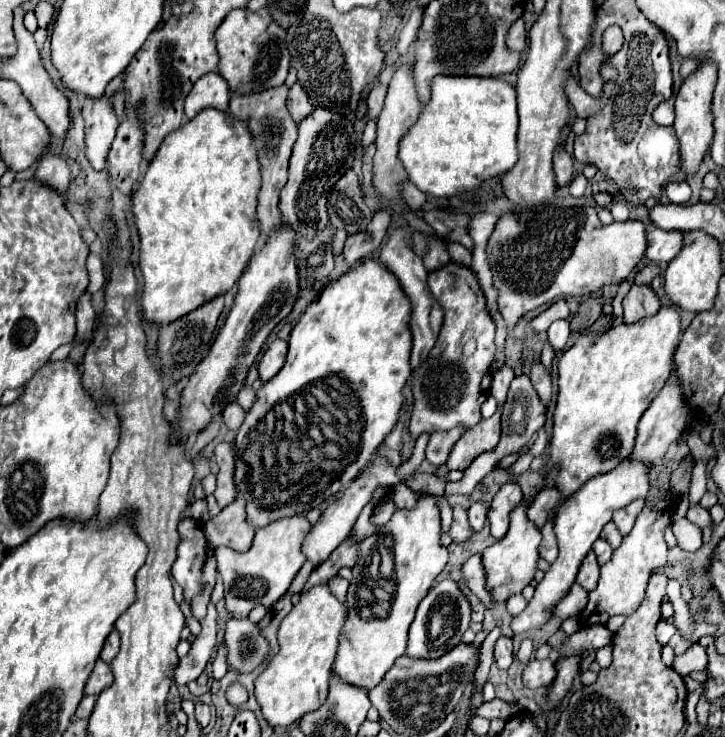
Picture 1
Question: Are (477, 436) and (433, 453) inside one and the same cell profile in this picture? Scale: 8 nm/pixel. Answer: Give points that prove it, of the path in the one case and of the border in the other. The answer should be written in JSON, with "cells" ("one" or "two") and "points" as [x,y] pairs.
{"cells":"two","points":[[445,464],[445,462],[448,460],[448,457],[450,456],[451,448],[457,443],[457,440],[461,439],[461,436],[465,433],[466,429]]}

